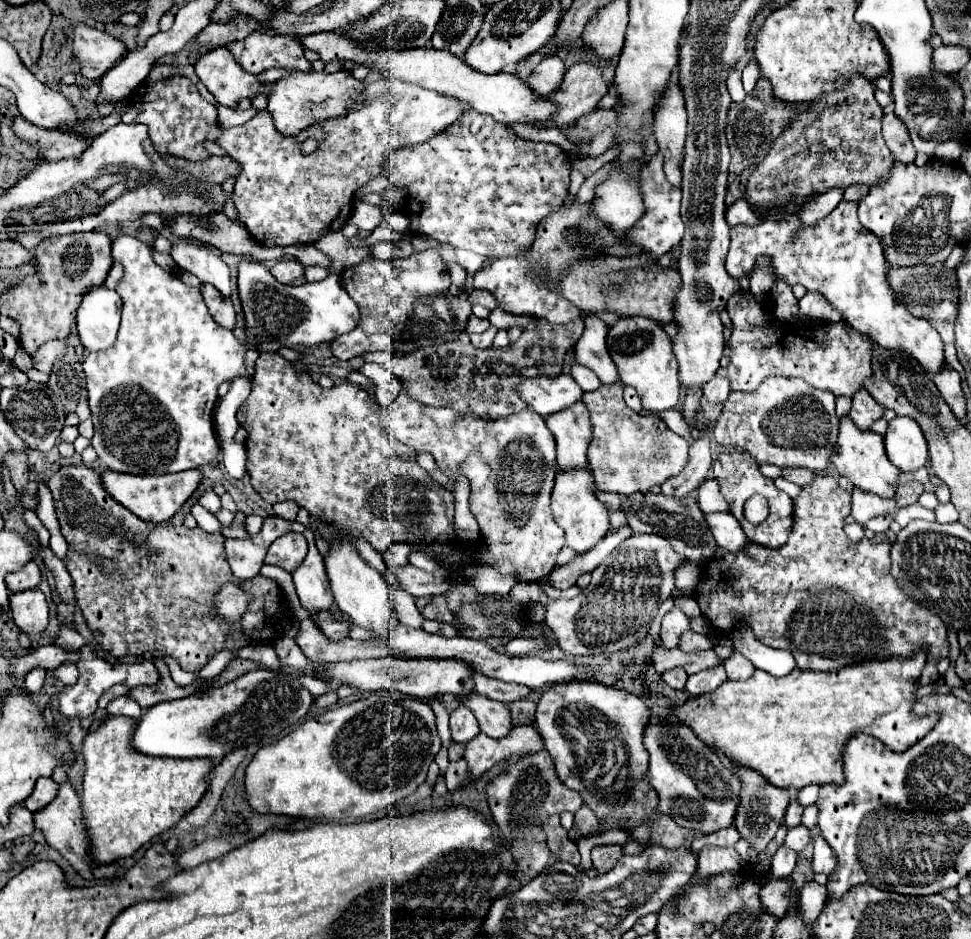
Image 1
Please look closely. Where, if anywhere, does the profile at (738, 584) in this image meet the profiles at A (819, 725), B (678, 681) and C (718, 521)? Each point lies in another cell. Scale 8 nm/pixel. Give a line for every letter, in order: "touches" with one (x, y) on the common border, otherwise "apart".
A: touches (870, 661)
B: apart
C: touches (736, 553)

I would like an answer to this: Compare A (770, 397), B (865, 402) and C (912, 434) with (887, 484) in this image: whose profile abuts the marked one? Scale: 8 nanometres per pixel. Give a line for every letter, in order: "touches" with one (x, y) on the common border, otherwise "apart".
A: touches (836, 441)
B: touches (856, 425)
C: touches (888, 457)

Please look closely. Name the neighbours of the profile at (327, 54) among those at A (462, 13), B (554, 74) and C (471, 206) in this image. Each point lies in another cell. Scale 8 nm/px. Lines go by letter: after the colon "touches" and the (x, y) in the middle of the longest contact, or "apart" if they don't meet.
A: touches (445, 50)
B: touches (532, 91)
C: touches (489, 115)

